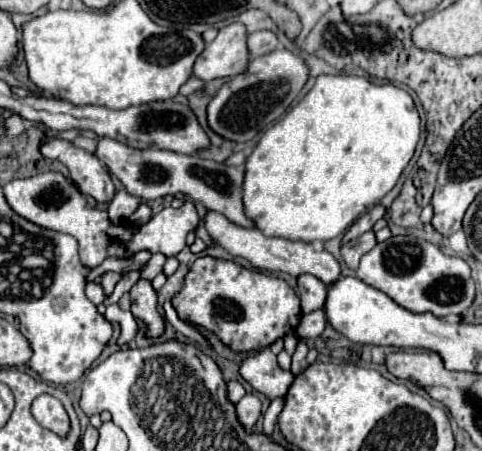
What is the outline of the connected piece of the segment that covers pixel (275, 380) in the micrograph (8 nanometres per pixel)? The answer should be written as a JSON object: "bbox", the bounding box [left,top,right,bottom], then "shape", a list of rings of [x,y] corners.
{"bbox":[240,348,294,398],"shape":[[[264,348],[256,352],[254,356],[244,358],[240,364],[240,376],[258,392],[262,392],[268,398],[284,396],[294,380],[294,374],[288,370],[282,370],[276,362],[276,356],[270,352],[270,348]]]}

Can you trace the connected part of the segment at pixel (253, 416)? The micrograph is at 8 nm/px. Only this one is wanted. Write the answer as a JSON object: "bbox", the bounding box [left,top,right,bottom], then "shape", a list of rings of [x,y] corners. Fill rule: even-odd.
{"bbox":[236,394,262,432],"shape":[[[246,394],[238,404],[236,404],[236,412],[238,412],[238,418],[242,422],[242,426],[252,432],[260,412],[262,412],[262,402],[258,400],[258,396],[254,394]]]}

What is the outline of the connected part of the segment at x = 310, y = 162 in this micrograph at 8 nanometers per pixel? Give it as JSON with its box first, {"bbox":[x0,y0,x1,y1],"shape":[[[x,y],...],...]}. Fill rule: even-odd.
{"bbox":[244,74,420,242],"shape":[[[348,74],[318,76],[314,88],[282,120],[278,120],[272,128],[266,130],[266,134],[260,138],[254,152],[248,156],[248,160],[246,160],[246,178],[244,178],[244,212],[248,214],[248,218],[254,218],[256,228],[266,236],[280,236],[280,238],[286,238],[286,240],[302,240],[302,242],[332,240],[338,234],[342,234],[346,228],[350,228],[352,222],[360,214],[370,210],[380,198],[384,198],[394,188],[394,184],[398,182],[402,170],[408,166],[408,162],[414,156],[418,138],[420,138],[420,116],[418,116],[418,110],[414,106],[412,96],[406,90],[402,90],[402,88],[390,84],[390,82],[374,84],[366,78],[348,76]]]}

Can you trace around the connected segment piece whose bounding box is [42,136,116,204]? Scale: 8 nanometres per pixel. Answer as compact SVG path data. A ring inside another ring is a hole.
M56 136L46 138L42 154L50 160L60 160L70 170L70 180L78 186L78 190L92 196L98 204L108 204L114 198L116 186L108 170L94 154L84 152Z

